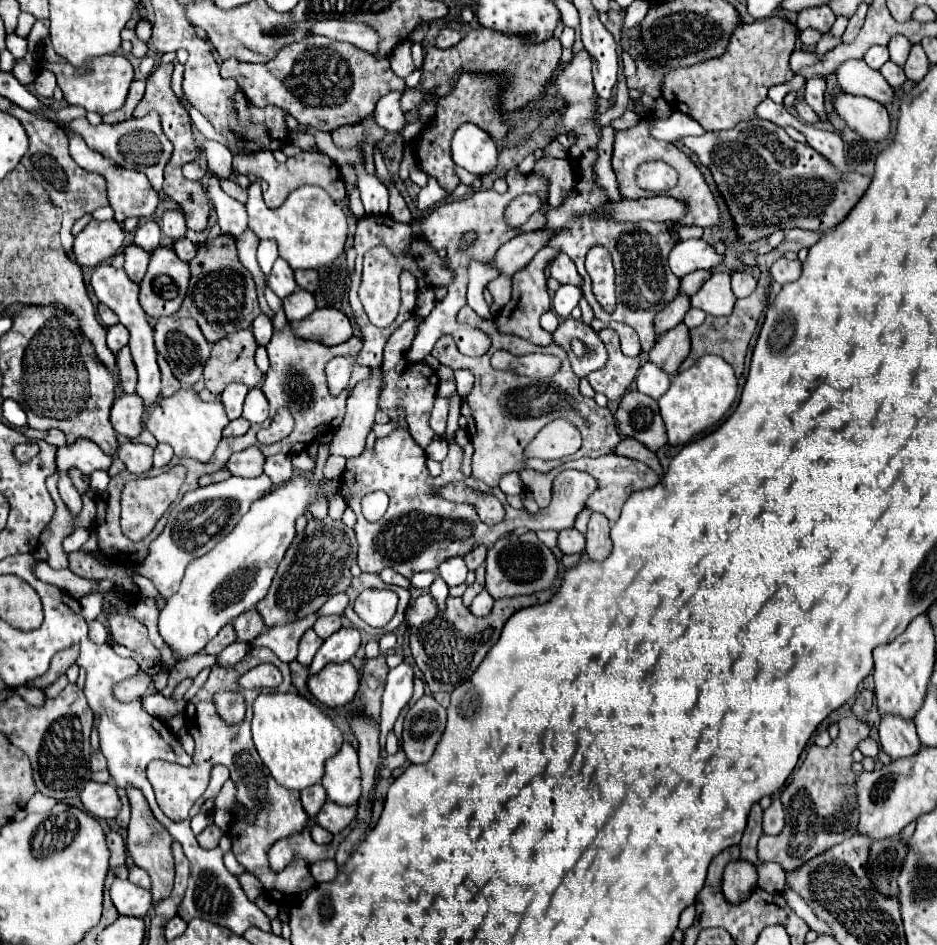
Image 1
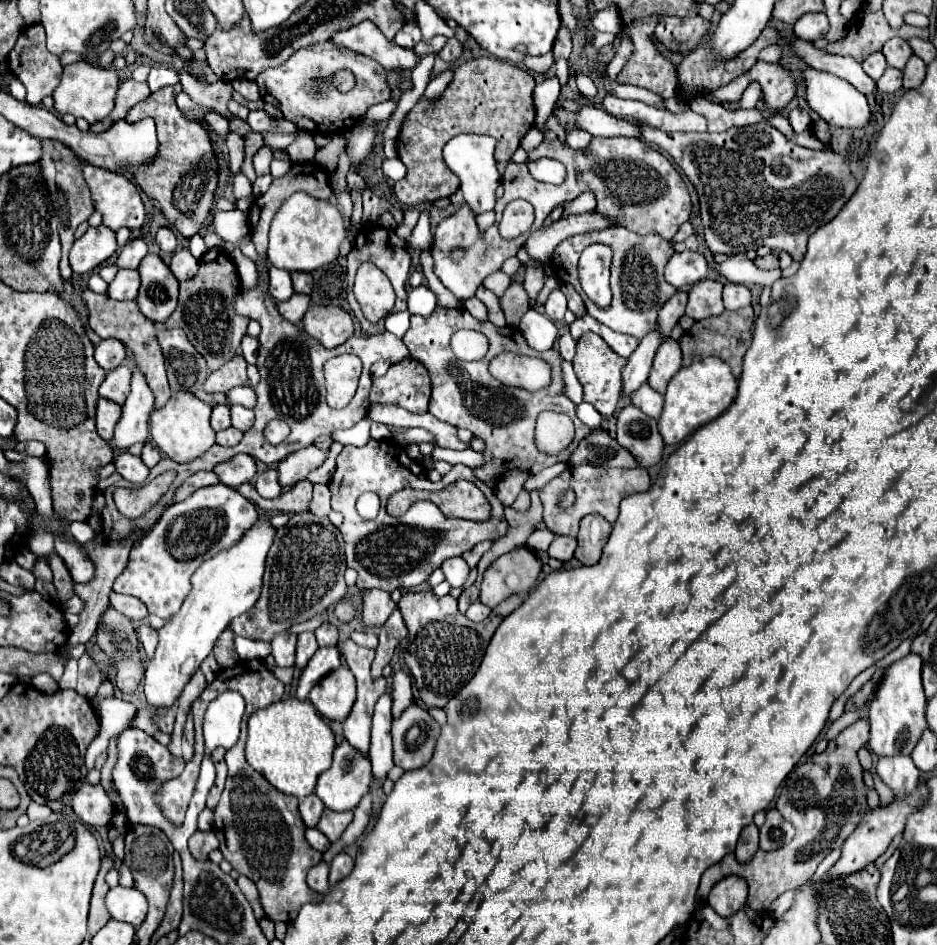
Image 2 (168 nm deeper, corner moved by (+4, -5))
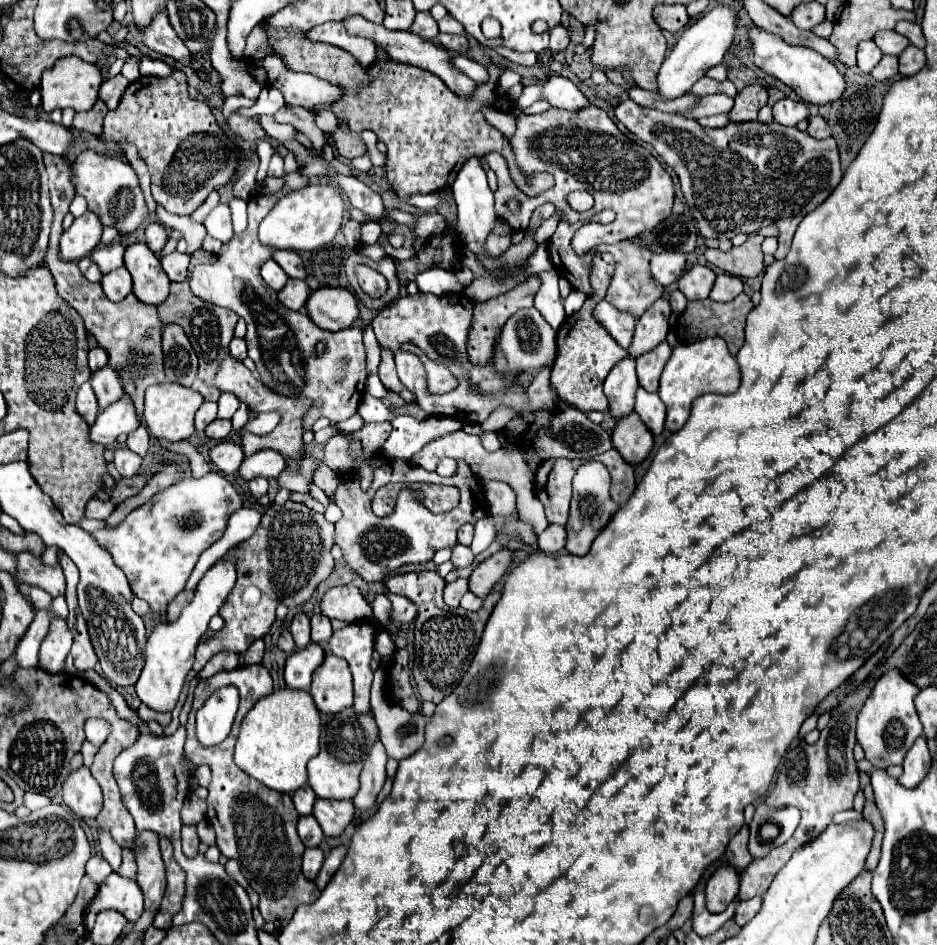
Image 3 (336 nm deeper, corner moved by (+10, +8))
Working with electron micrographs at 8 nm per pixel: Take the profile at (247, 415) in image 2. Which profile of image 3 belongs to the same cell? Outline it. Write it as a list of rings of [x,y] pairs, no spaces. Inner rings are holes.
[[[223,392],[219,398],[219,414],[217,418],[231,418],[239,408],[239,400],[235,394],[227,394]]]

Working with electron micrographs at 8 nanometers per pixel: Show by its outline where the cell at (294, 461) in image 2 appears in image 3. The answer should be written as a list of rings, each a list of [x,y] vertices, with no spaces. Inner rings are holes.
[[[261,450],[255,452],[253,456],[245,458],[243,464],[239,466],[237,474],[243,480],[253,480],[253,478],[277,478],[285,470],[285,458],[279,452],[273,450]]]

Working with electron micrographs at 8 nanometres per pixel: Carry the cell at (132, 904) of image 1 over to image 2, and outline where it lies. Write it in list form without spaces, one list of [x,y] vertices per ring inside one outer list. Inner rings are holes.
[[[113,887],[105,897],[105,905],[113,919],[139,927],[147,915],[147,899],[139,889]]]

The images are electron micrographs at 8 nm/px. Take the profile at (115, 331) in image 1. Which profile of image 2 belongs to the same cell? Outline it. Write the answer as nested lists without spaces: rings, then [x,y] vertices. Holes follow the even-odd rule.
[[[101,339],[95,347],[95,361],[105,369],[111,371],[125,361],[125,345],[119,339]]]

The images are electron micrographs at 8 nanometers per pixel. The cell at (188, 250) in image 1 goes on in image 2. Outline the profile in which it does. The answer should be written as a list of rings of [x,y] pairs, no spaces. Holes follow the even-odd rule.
[[[181,247],[179,251],[173,253],[173,259],[171,259],[171,271],[173,275],[179,279],[179,281],[185,281],[185,279],[191,279],[193,275],[197,275],[197,259],[191,255],[189,247]]]

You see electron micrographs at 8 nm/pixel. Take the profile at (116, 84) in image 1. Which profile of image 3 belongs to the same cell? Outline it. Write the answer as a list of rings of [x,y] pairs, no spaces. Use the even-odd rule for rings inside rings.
[[[67,56],[67,58],[59,58],[55,62],[53,68],[45,70],[41,76],[41,84],[39,84],[39,92],[41,92],[41,108],[43,112],[53,112],[55,108],[73,108],[75,112],[85,112],[91,110],[91,106],[97,100],[99,94],[99,86],[101,86],[103,78],[101,72],[95,64],[89,64],[77,56]]]

